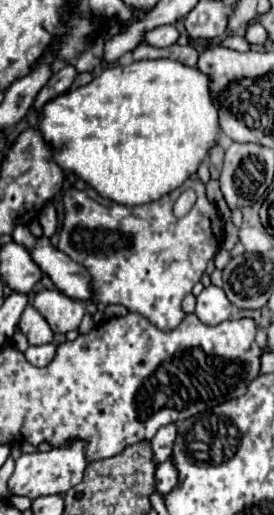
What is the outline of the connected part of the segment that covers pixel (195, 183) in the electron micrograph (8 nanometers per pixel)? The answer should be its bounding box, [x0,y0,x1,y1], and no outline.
[58,179,222,331]

